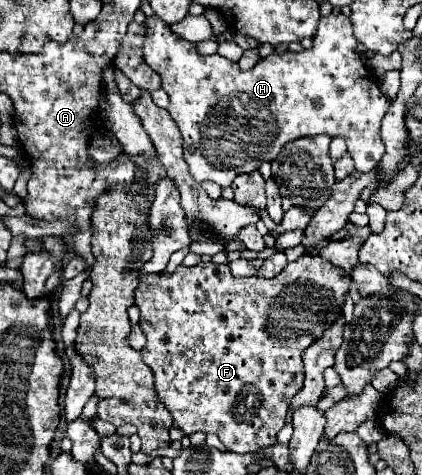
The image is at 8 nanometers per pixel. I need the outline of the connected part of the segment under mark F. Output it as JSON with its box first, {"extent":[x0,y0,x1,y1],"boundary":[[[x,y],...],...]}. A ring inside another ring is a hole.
{"extent":[134,254,352,454],"boundary":[[[304,254],[298,260],[288,262],[286,268],[278,276],[274,276],[270,280],[260,278],[260,276],[234,278],[226,264],[224,266],[216,266],[212,262],[208,262],[208,264],[200,262],[194,268],[178,266],[176,272],[172,272],[172,274],[162,272],[162,274],[148,274],[148,276],[144,276],[140,280],[140,284],[136,288],[136,296],[134,296],[134,302],[140,308],[140,328],[142,328],[144,336],[146,336],[146,340],[148,340],[146,346],[140,350],[140,354],[142,354],[142,360],[154,370],[158,398],[170,410],[174,426],[180,428],[186,436],[190,436],[194,432],[204,432],[204,434],[212,432],[224,442],[226,450],[236,452],[236,454],[246,454],[250,450],[260,450],[260,448],[266,448],[266,446],[274,446],[276,444],[276,434],[284,426],[284,420],[286,420],[286,414],[288,414],[288,406],[290,406],[290,398],[294,398],[294,394],[302,388],[302,382],[304,382],[302,352],[312,342],[316,342],[342,316],[342,308],[344,308],[344,302],[346,302],[346,294],[348,294],[350,282],[352,282],[352,278],[350,278],[348,272],[344,272],[342,268],[336,268],[334,264],[326,262],[320,256],[310,256],[310,254]]]}

